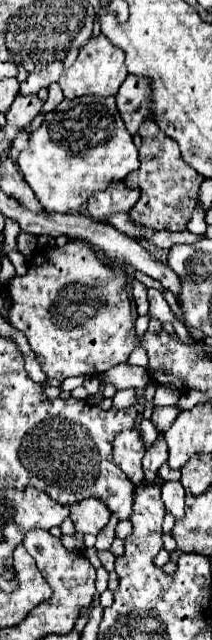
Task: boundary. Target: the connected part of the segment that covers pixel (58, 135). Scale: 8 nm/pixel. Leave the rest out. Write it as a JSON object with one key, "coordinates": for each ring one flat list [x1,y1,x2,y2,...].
{"coordinates":[[79,97,63,99,59,107,45,115,43,125,29,135,29,147,19,153,19,171,33,189,41,207,55,213,77,213,95,193,107,189,113,179,125,179,139,167,137,147,125,129,115,105,115,97]]}

